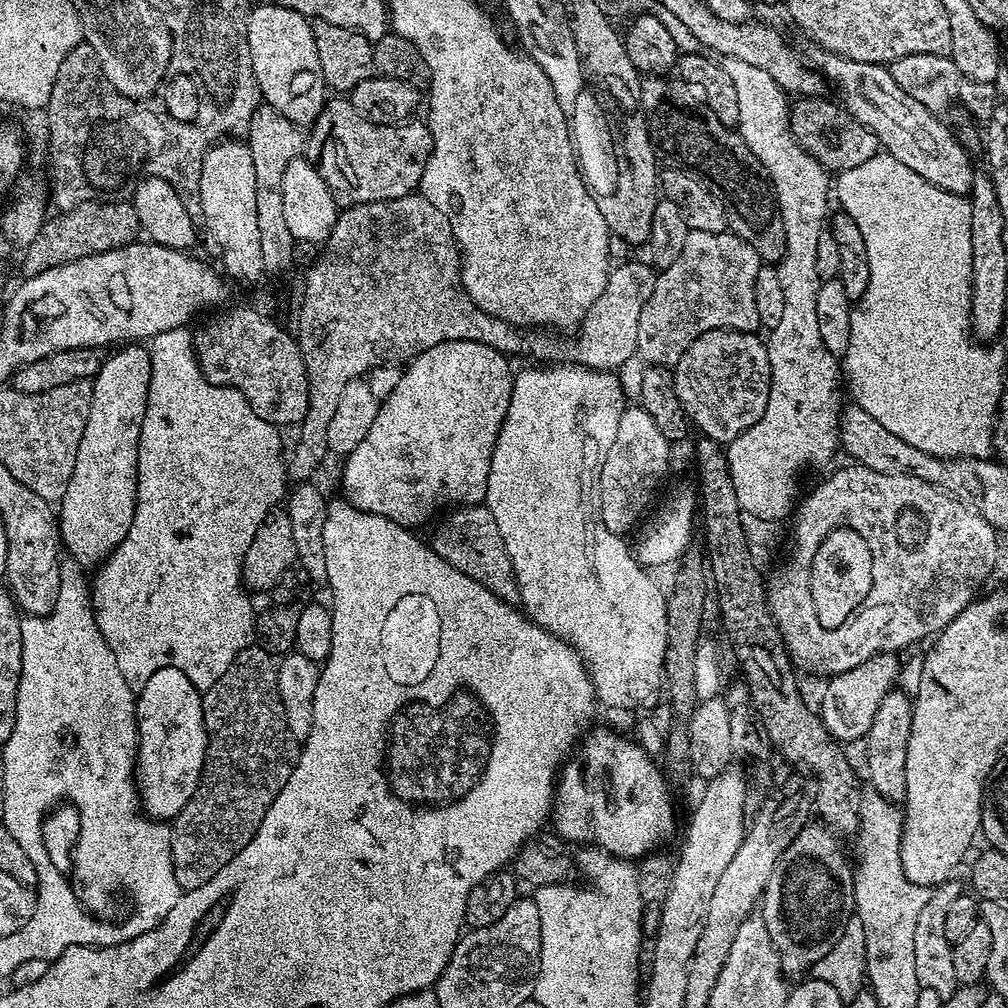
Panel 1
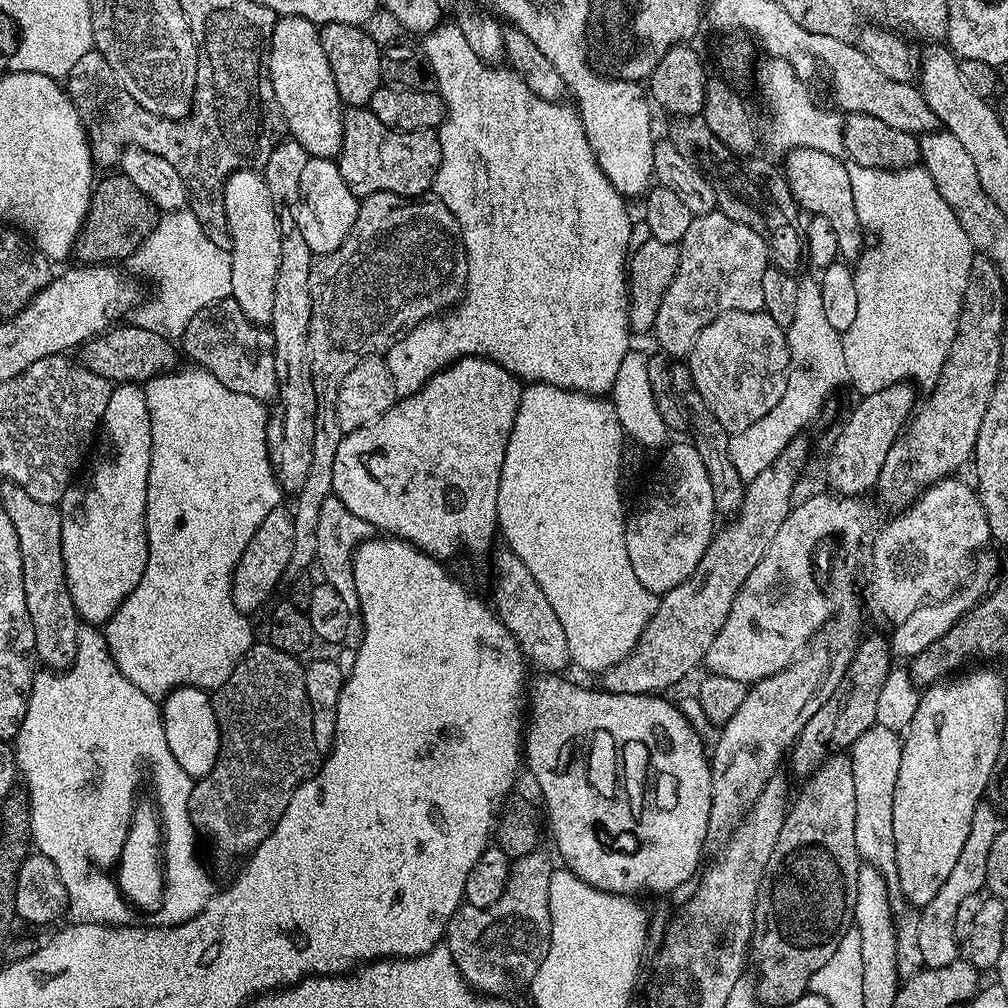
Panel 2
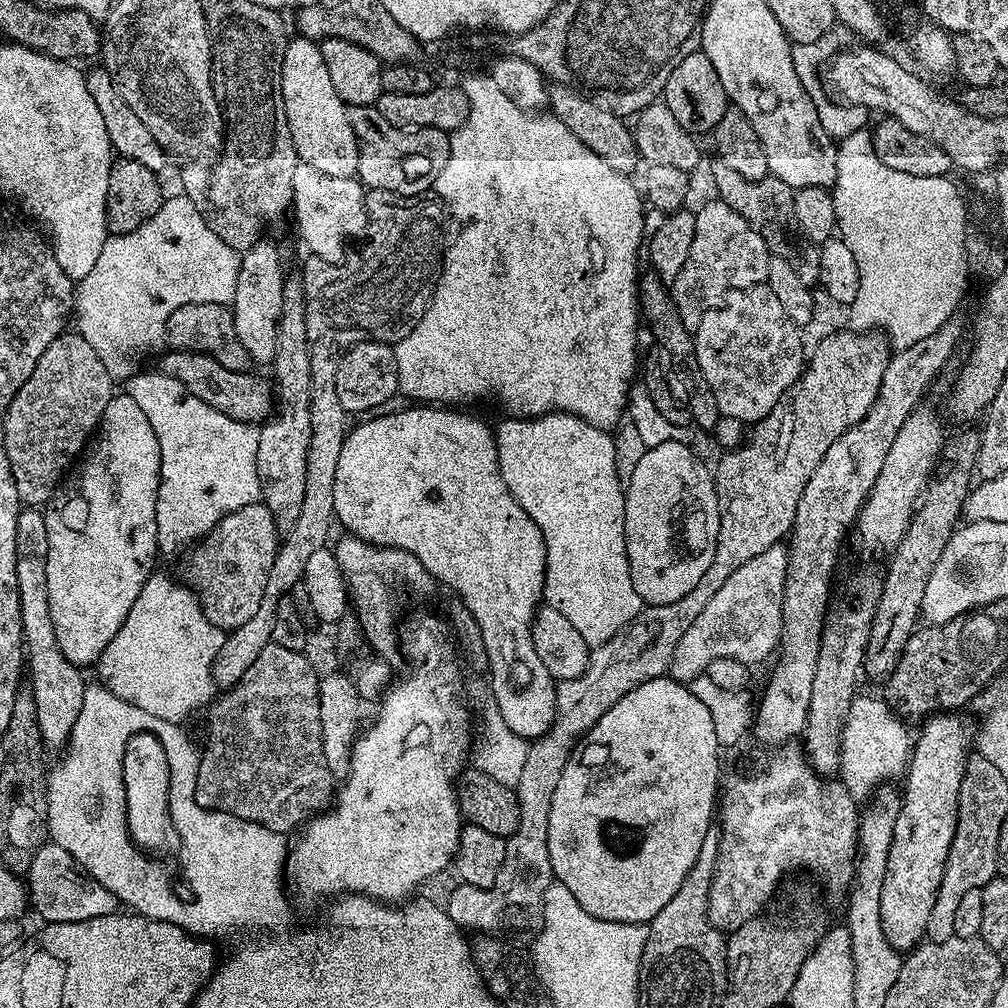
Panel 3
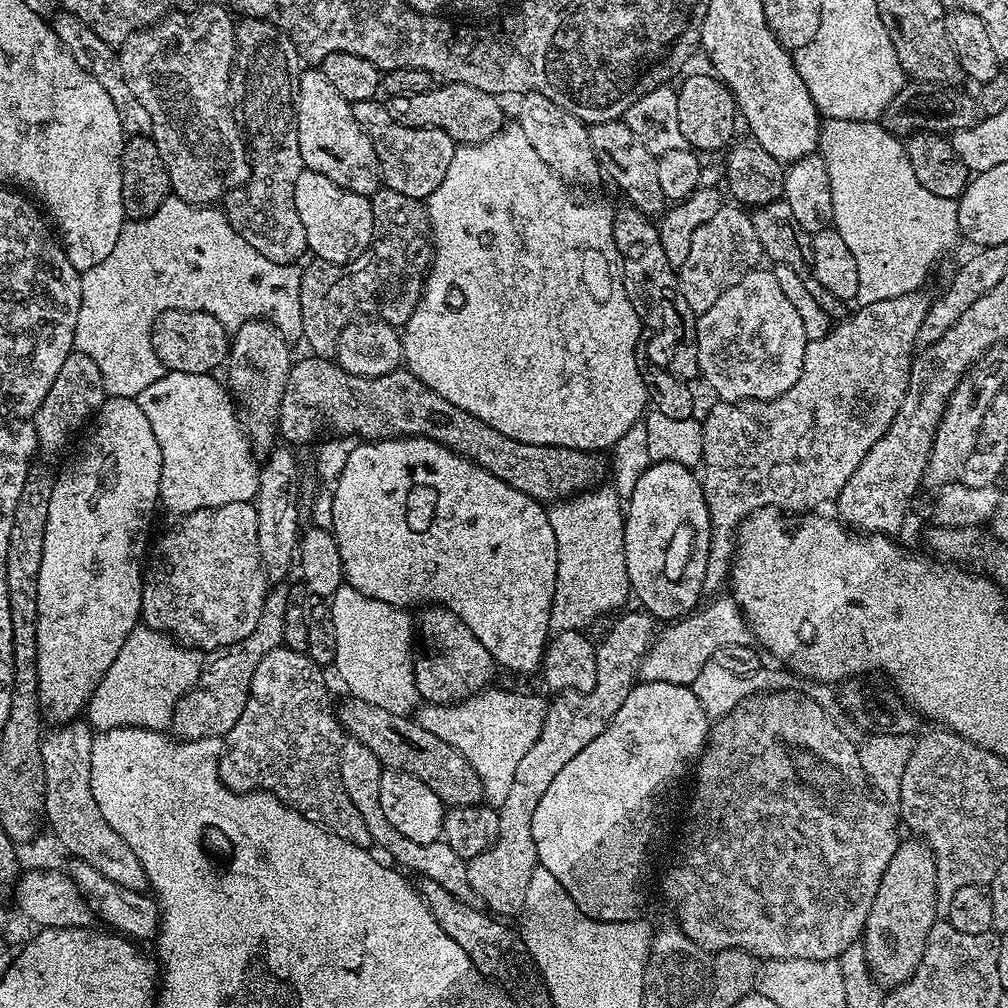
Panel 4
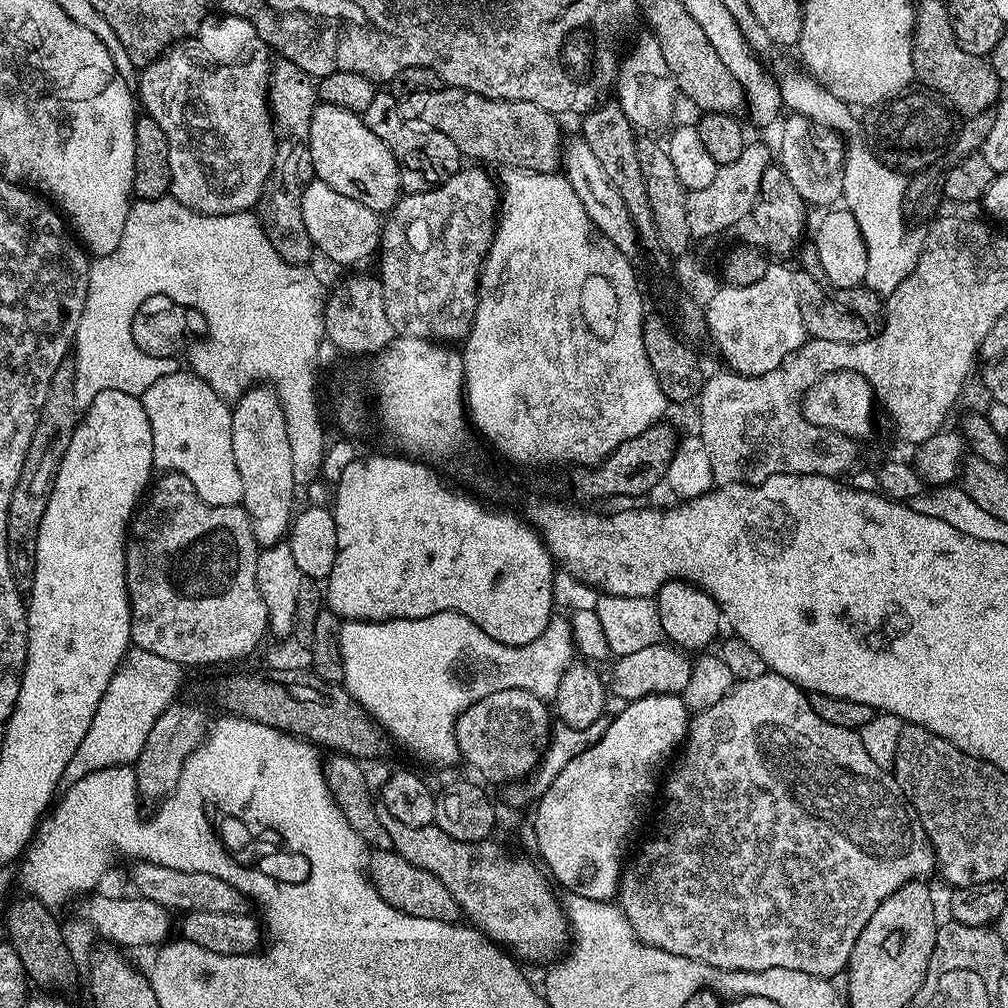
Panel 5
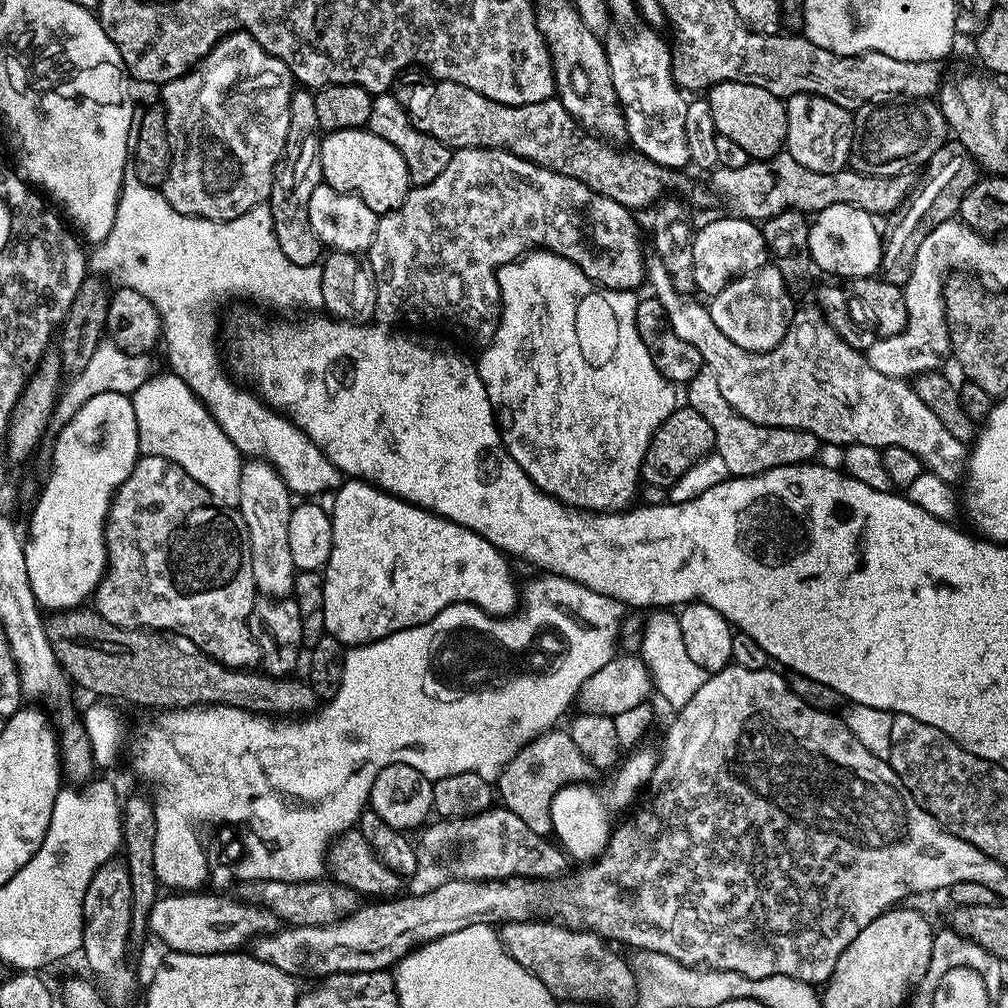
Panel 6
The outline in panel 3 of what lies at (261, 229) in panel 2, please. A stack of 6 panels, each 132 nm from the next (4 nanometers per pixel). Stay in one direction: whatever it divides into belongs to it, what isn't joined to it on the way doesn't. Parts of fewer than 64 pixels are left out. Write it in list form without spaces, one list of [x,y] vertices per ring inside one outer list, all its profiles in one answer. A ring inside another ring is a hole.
[[[267,238],[257,240],[256,245],[247,249],[240,257],[238,282],[230,305],[234,334],[238,334],[238,342],[246,346],[249,361],[256,363],[257,360],[264,366],[271,365],[276,356],[285,275],[286,269],[280,265],[280,252]]]

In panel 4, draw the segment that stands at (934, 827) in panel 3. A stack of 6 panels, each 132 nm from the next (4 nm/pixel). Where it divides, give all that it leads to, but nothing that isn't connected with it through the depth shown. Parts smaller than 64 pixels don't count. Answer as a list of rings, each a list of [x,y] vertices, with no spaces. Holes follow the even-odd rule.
[[[908,838],[901,843],[900,849],[890,858],[890,866],[886,866],[886,874],[882,874],[882,882],[878,886],[878,894],[874,894],[874,902],[870,906],[870,914],[864,923],[862,943],[868,969],[881,989],[891,990],[899,984],[905,984],[918,970],[918,962],[922,962],[922,950],[926,950],[926,938],[937,922],[936,914],[936,867],[928,845],[919,838]]]

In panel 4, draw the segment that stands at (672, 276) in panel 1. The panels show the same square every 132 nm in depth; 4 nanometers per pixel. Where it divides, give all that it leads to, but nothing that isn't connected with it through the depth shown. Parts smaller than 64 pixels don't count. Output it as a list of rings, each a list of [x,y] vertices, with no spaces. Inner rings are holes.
[[[721,205],[721,208],[709,221],[698,226],[698,230],[694,230],[694,238],[690,238],[690,254],[686,254],[686,262],[682,262],[682,266],[678,270],[682,298],[686,298],[690,310],[697,314],[710,310],[710,306],[714,306],[714,302],[718,302],[718,298],[727,288],[742,282],[742,278],[746,278],[746,274],[757,271],[759,264],[756,263],[764,256],[764,247],[758,242],[758,234],[754,234],[751,215],[737,205],[729,205]]]

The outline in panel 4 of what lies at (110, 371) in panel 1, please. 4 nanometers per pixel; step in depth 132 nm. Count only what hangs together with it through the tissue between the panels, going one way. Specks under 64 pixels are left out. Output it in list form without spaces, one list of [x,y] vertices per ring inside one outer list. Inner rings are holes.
[[[108,396],[87,425],[86,431],[79,437],[80,445],[72,456],[72,461],[54,476],[52,493],[50,494],[50,510],[46,514],[46,542],[42,546],[42,570],[38,570],[38,688],[41,709],[52,708],[52,716],[56,722],[67,722],[77,719],[87,709],[88,699],[94,694],[98,682],[110,670],[114,658],[118,658],[118,650],[122,650],[122,642],[138,626],[140,607],[142,606],[142,586],[144,573],[142,561],[150,544],[148,531],[152,528],[152,515],[158,509],[160,498],[160,475],[164,465],[162,450],[158,450],[158,438],[154,438],[154,430],[146,414],[142,414],[139,399],[131,396]]]

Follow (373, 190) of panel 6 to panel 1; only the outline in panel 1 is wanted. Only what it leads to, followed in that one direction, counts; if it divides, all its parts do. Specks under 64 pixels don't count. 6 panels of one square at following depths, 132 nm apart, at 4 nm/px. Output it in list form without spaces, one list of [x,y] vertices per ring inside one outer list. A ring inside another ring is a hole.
[[[279,2],[260,5],[257,3],[253,7],[252,17],[248,20],[248,41],[250,42],[256,77],[267,107],[276,108],[286,118],[290,118],[301,126],[307,126],[311,120],[319,121],[324,111],[324,105],[330,99],[330,85],[324,76],[324,66],[316,41],[313,21],[309,17],[303,16],[301,12],[287,8]]]

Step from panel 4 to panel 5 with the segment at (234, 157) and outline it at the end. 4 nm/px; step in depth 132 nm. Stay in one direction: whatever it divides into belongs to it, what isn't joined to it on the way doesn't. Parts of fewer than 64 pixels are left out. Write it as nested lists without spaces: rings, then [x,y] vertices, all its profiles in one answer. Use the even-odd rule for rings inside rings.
[[[223,14],[215,18],[205,18],[196,33],[173,44],[159,60],[143,65],[138,76],[139,103],[166,134],[172,179],[170,195],[190,211],[204,216],[255,209],[268,185],[276,153],[276,130],[268,107],[268,73],[273,66],[273,61],[268,60],[268,43],[246,18]]]

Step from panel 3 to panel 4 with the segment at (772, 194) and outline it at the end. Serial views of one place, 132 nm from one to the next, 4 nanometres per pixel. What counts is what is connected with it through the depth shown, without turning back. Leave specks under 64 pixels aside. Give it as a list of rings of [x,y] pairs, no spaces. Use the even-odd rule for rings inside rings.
[[[781,198],[769,204],[763,204],[761,208],[755,209],[751,213],[751,217],[754,234],[758,234],[758,242],[764,247],[764,256],[772,259],[772,262],[776,264],[790,266],[795,274],[802,278],[802,283],[811,297],[818,302],[819,306],[822,306],[822,309],[833,321],[849,319],[850,308],[844,305],[847,303],[841,297],[830,294],[830,290],[826,286],[822,286],[822,282],[814,274],[812,236],[806,230],[802,230],[802,226],[798,226],[798,218],[794,218],[794,210],[790,210],[788,201]]]

